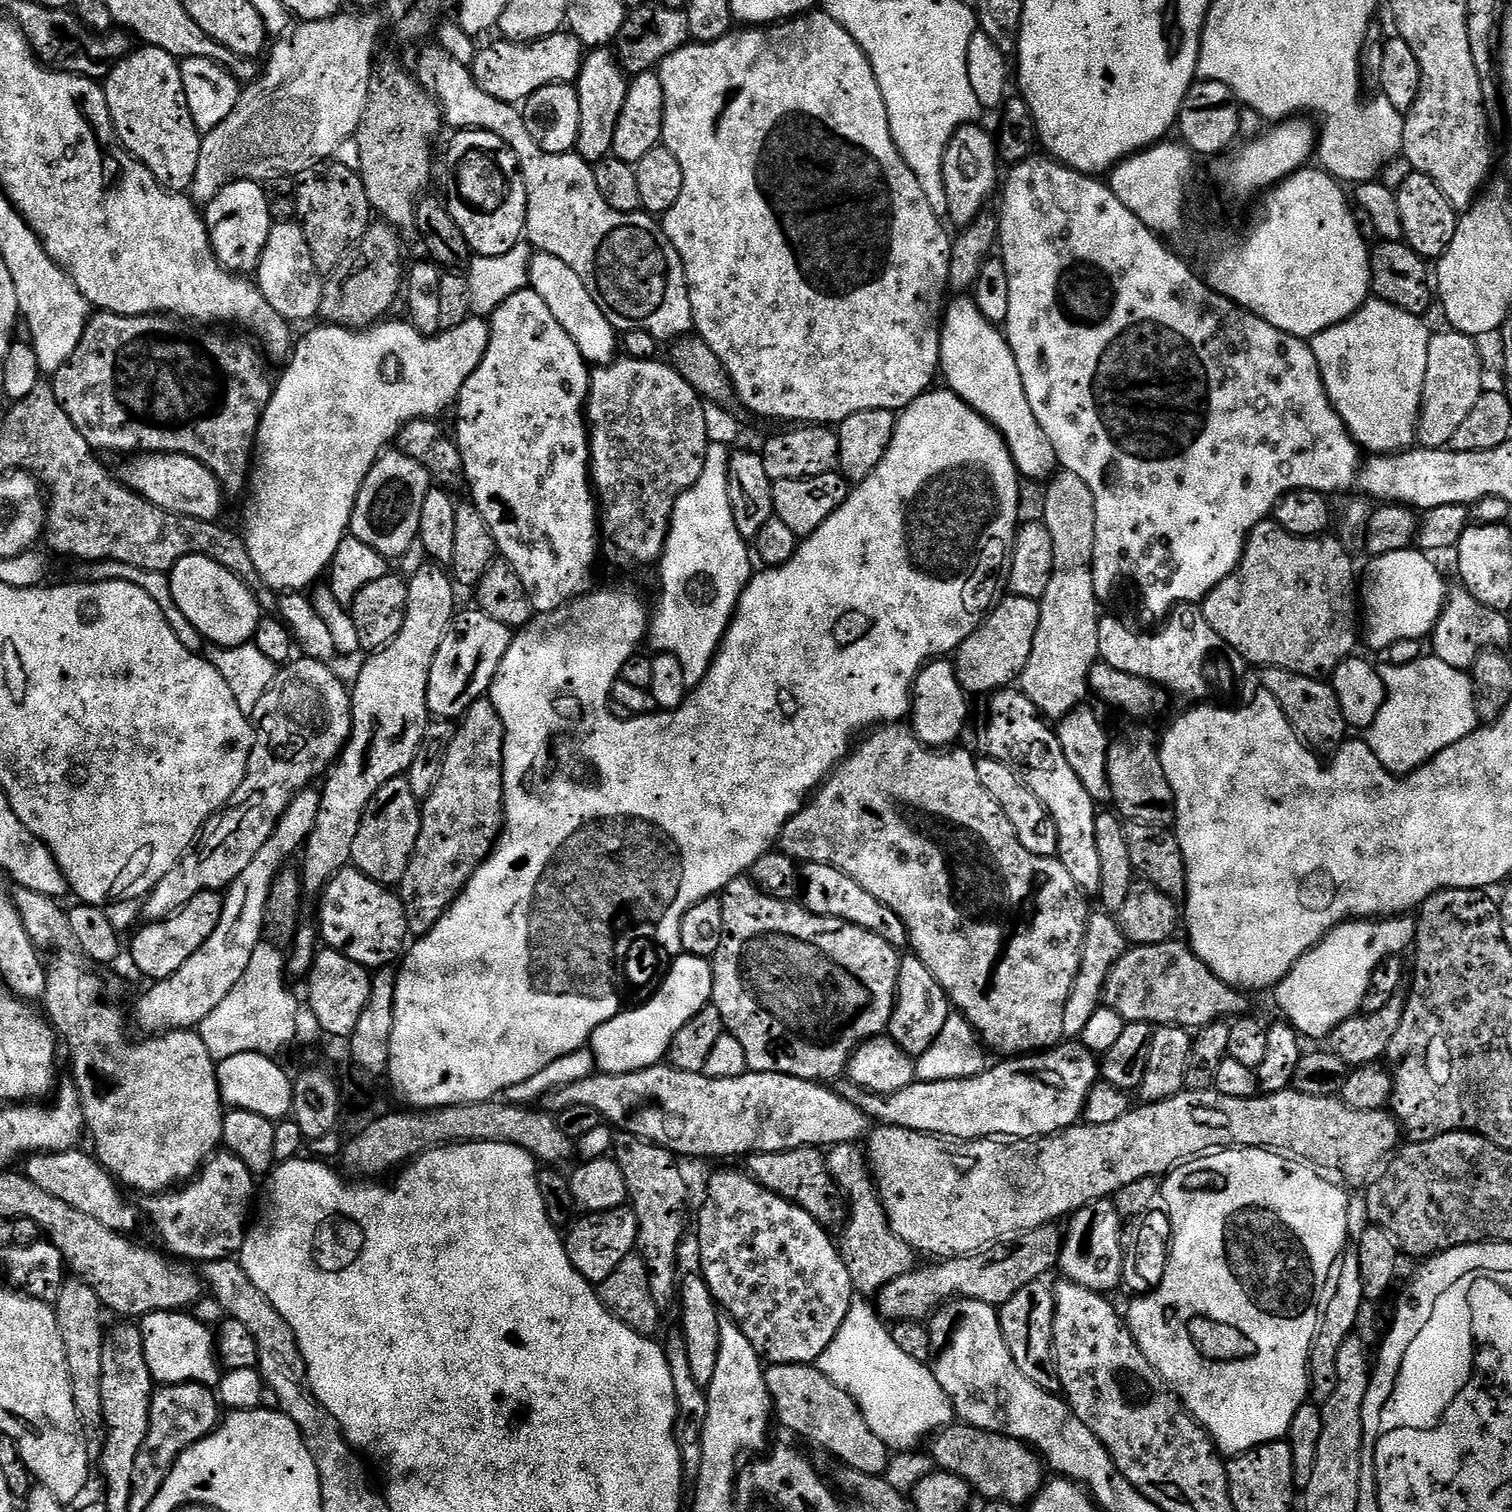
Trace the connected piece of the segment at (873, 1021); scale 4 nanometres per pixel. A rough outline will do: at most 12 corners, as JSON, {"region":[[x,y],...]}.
{"region":[[722,893],[712,999],[750,1072],[839,1081],[888,1032],[878,934]]}

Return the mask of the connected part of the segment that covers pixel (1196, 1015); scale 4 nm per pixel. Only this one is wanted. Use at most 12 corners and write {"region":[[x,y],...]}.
{"region":[[1187,943],[1129,947],[1103,1003],[1189,1030],[1249,1015]]}

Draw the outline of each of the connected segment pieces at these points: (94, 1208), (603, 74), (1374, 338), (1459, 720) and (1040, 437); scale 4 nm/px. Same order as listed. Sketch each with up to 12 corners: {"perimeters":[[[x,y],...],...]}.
{"perimeters":[[[95,1155],[27,1157],[46,1194],[132,1234],[136,1212]],[[615,51],[585,55],[574,152],[612,156],[629,77]],[[1369,298],[1311,337],[1368,454],[1417,443],[1430,331]],[[1425,654],[1380,668],[1366,742],[1393,774],[1476,731],[1468,672]],[[975,299],[940,329],[942,380],[1025,481],[1058,468],[1007,335]]]}

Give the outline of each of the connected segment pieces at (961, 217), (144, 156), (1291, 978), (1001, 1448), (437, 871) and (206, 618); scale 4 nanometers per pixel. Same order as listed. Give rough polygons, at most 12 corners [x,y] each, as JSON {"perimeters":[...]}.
{"perimeters":[[[979,123],[944,155],[949,221],[967,226],[997,191],[996,142]],[[140,46],[103,77],[116,136],[169,190],[202,133],[180,61]],[[1411,915],[1353,918],[1275,985],[1301,1037],[1363,1009],[1370,974],[1411,949]],[[953,1422],[935,1433],[941,1472],[985,1501],[1027,1505],[1046,1483],[1039,1452]],[[469,706],[398,895],[419,938],[504,826],[504,723]],[[205,556],[172,568],[178,609],[233,648],[262,619],[255,591]]]}

